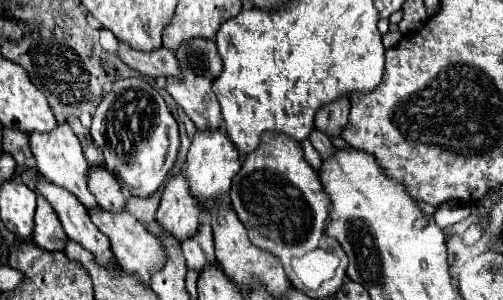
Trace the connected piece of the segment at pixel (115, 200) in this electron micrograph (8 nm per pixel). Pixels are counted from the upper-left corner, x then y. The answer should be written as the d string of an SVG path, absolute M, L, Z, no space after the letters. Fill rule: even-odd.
M92 166L86 178L88 178L88 190L102 208L114 212L126 208L126 196L122 194L120 184L112 172L108 172L104 166Z

